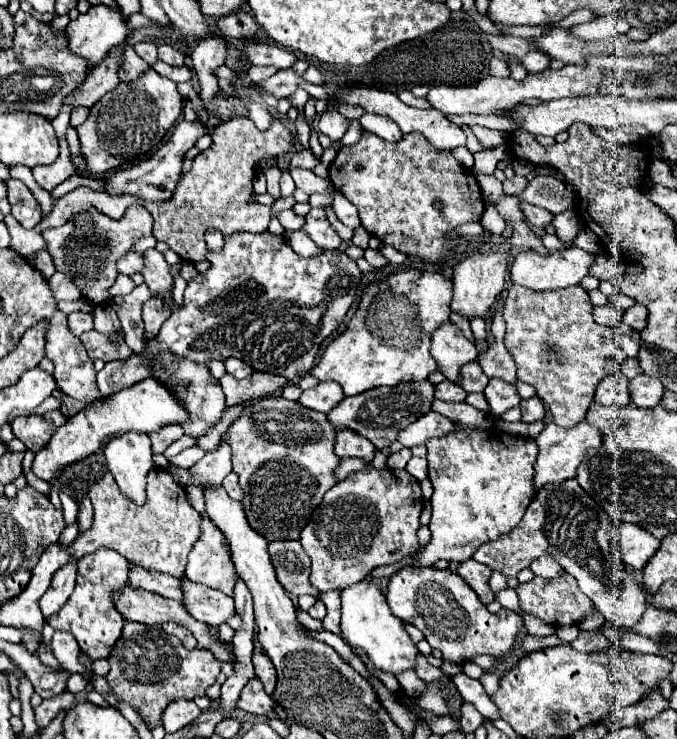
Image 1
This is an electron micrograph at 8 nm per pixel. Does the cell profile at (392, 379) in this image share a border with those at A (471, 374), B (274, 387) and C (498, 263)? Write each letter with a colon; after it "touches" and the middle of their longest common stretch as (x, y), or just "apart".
A: apart
B: apart
C: touches (451, 294)

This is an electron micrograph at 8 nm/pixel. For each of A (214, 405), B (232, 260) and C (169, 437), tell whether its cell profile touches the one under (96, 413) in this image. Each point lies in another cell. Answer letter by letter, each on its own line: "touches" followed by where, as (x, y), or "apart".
A: touches (175, 396)
B: touches (128, 386)
C: touches (164, 426)

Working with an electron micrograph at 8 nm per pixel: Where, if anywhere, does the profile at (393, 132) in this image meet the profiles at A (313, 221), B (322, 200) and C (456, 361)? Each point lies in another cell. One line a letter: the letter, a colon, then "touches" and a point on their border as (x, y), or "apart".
A: apart
B: apart
C: apart

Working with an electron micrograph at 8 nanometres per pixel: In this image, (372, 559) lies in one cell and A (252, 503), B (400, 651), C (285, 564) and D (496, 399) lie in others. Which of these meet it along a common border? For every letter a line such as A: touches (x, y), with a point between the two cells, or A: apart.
A: touches (315, 508)
B: touches (353, 583)
C: touches (310, 566)
D: apart

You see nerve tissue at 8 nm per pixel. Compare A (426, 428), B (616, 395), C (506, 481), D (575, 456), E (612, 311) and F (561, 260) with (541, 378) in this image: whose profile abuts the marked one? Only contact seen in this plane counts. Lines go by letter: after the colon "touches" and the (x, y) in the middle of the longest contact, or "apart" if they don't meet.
A: apart
B: touches (598, 382)
C: apart
D: touches (565, 427)
E: touches (601, 324)
F: touches (546, 290)

